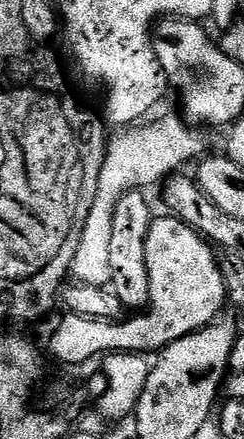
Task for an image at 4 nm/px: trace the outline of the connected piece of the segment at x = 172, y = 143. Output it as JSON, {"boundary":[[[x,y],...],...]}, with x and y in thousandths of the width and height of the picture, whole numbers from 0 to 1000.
{"boundary":[[[709,262],[607,280],[525,292],[492,301],[434,333],[426,374],[402,387],[389,412],[385,467],[344,513],[336,544],[303,595],[295,629],[328,645],[434,656],[463,642],[455,613],[455,547],[463,547],[467,485],[512,453],[512,442],[561,426],[611,426],[656,419],[783,362],[820,360],[840,346],[840,321],[799,301],[754,269]]]}

